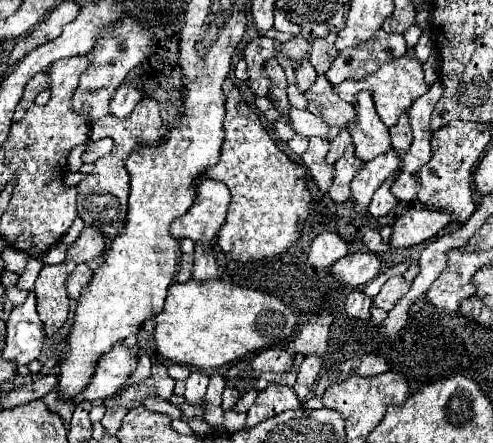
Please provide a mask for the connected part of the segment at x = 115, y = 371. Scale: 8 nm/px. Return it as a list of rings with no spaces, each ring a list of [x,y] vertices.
[[[123,343],[113,347],[109,353],[101,355],[93,379],[89,381],[89,387],[85,387],[81,395],[73,397],[73,403],[79,403],[83,399],[95,401],[97,397],[115,395],[115,391],[131,377],[135,367],[137,367],[137,355],[129,353]]]

